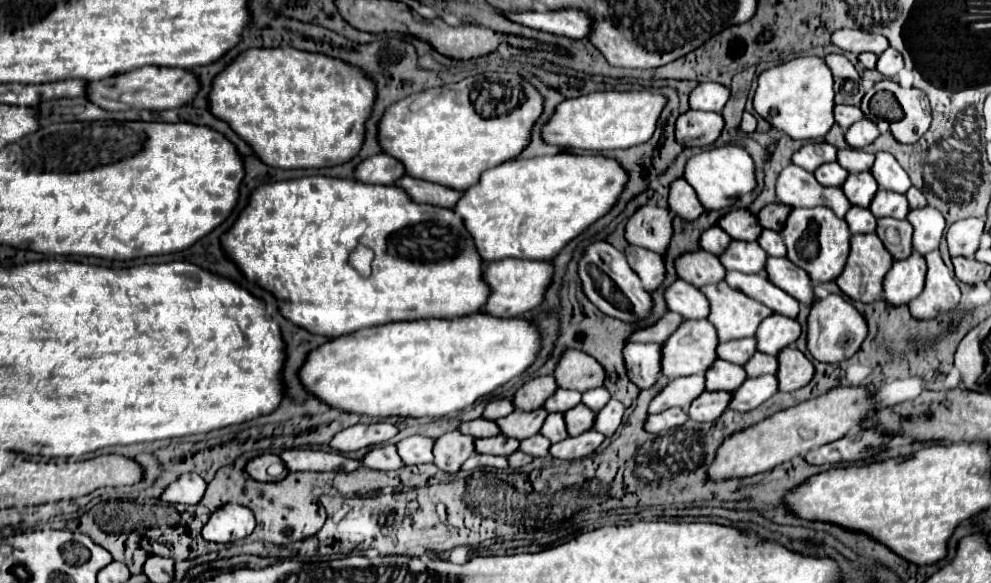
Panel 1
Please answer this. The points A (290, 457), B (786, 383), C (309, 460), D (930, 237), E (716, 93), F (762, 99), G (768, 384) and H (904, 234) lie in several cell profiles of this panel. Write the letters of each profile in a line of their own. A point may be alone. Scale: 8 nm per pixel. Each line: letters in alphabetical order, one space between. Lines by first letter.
A C
B
D
E
F
G
H

